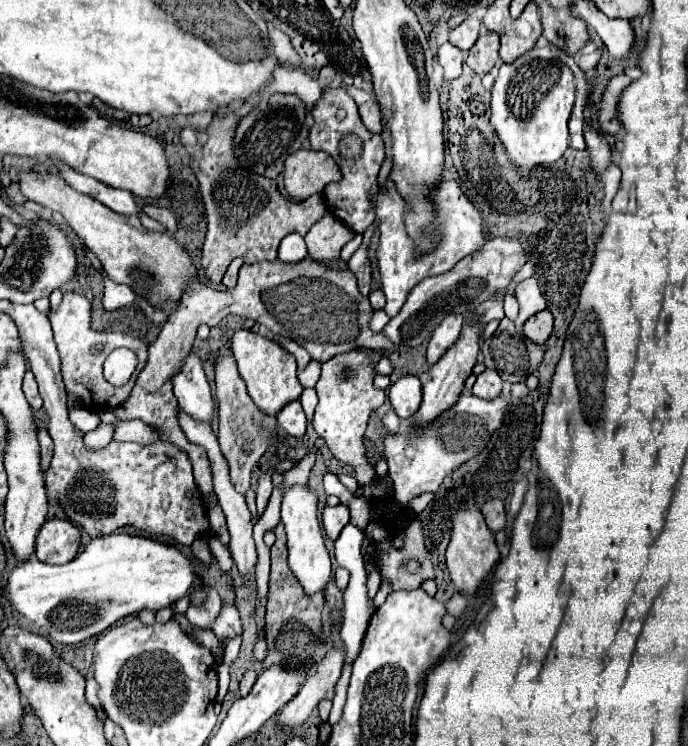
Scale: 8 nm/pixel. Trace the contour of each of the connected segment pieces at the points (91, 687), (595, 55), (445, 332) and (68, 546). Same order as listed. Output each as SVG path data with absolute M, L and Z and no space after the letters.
M88 673L88 675L86 675L86 695L88 695L90 705L94 705L94 707L102 709L102 703L100 703L100 699L98 699L98 683L94 681L92 673Z
M597 49L590 54L582 54L577 59L577 64L582 71L586 72L596 67L601 55L602 55L602 50L600 49Z
M450 311L442 319L442 323L434 329L432 339L428 343L428 365L436 363L436 359L440 359L444 355L444 351L458 339L462 325L464 325L464 317L454 311Z
M48 519L36 537L36 557L42 563L62 565L78 555L80 529L66 519Z

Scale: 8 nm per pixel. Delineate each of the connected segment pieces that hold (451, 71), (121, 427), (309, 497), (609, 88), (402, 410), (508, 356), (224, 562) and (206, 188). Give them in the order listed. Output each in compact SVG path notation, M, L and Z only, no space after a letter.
M444 43L438 49L438 63L444 67L444 79L446 81L456 79L462 73L462 63L464 63L462 51L458 47L454 47L452 43Z
M104 411L100 415L100 419L104 423L112 423L114 425L114 439L116 441L134 441L138 445L150 445L150 443L154 443L158 439L154 427L144 423L144 421L140 421L140 419L120 421L114 411Z
M290 487L284 491L282 501L282 523L286 525L286 537L288 537L288 565L294 573L294 577L300 581L306 595L320 593L328 587L332 579L330 569L330 557L324 547L322 529L316 519L316 495L310 491L310 487Z
M616 75L606 83L604 95L600 101L600 111L598 111L598 121L604 133L614 135L620 129L620 121L616 117L616 103L618 103L620 91L624 91L624 87L628 87L630 81L632 79L626 75Z
M406 375L398 379L388 393L388 399L400 419L410 419L422 401L422 383L414 375Z
M506 317L486 343L492 359L492 365L488 363L488 367L498 371L508 383L524 381L540 365L540 359L544 359L542 347L524 339L522 331L518 331Z
M213 535L209 538L208 544L212 555L216 558L219 567L228 573L233 566L233 559L227 546L224 546L217 536Z
M234 113L216 117L208 127L208 141L202 149L202 159L194 161L194 173L206 205L208 233L202 249L202 269L212 283L220 283L230 261L242 257L244 263L274 261L280 241L290 233L306 235L308 229L326 215L324 195L312 195L306 201L290 201L280 191L276 181L240 171L232 155L232 135L236 127Z

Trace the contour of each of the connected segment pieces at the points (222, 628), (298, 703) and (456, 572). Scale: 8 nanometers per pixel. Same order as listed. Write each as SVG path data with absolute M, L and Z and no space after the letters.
M224 603L218 617L212 621L212 627L216 637L226 637L226 639L232 639L234 635L240 635L242 633L242 621L240 621L240 615L238 615L238 609L234 605L228 605Z
M330 647L326 651L324 659L314 667L312 675L306 679L298 695L280 711L282 727L302 725L322 699L334 697L334 687L342 671L344 657L346 657L344 647Z
M464 501L462 507L452 517L452 539L446 549L446 565L456 589L462 591L464 595L474 595L484 577L496 567L498 559L500 553L494 543L494 533L484 523L480 509L476 507L474 501Z

